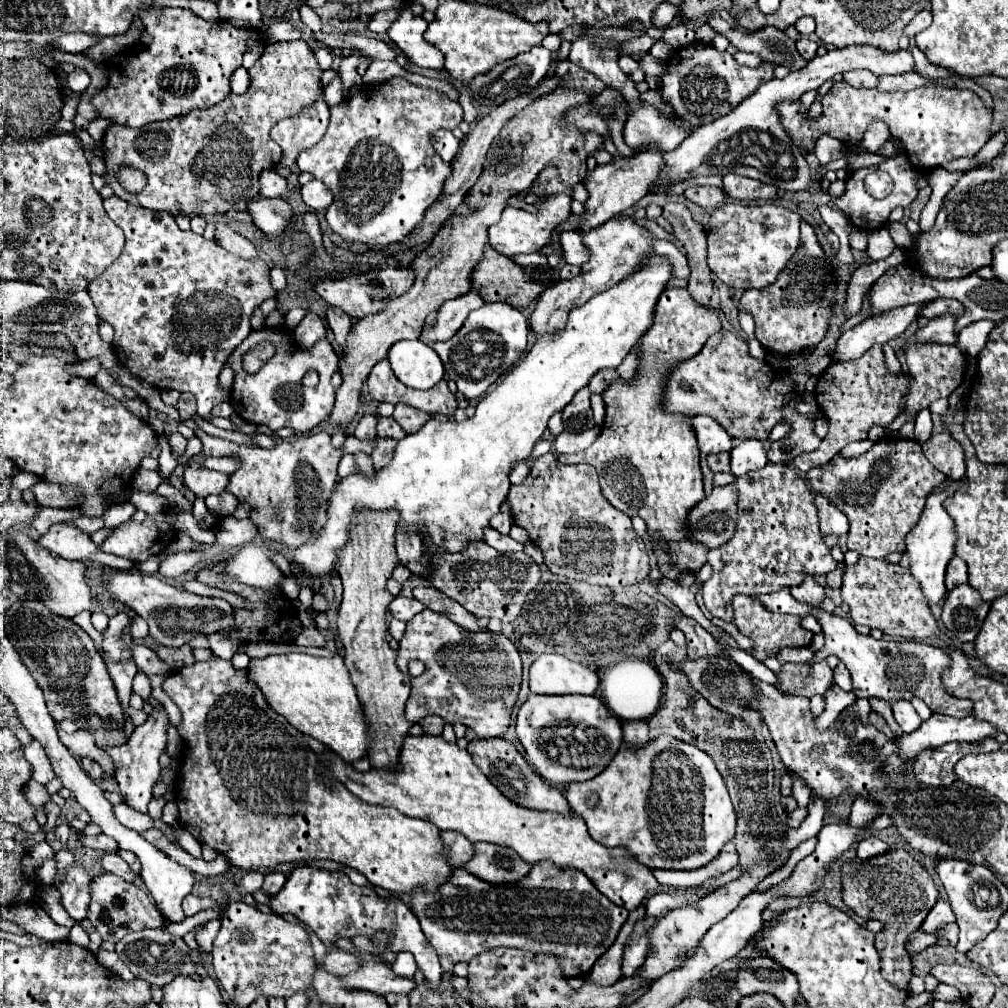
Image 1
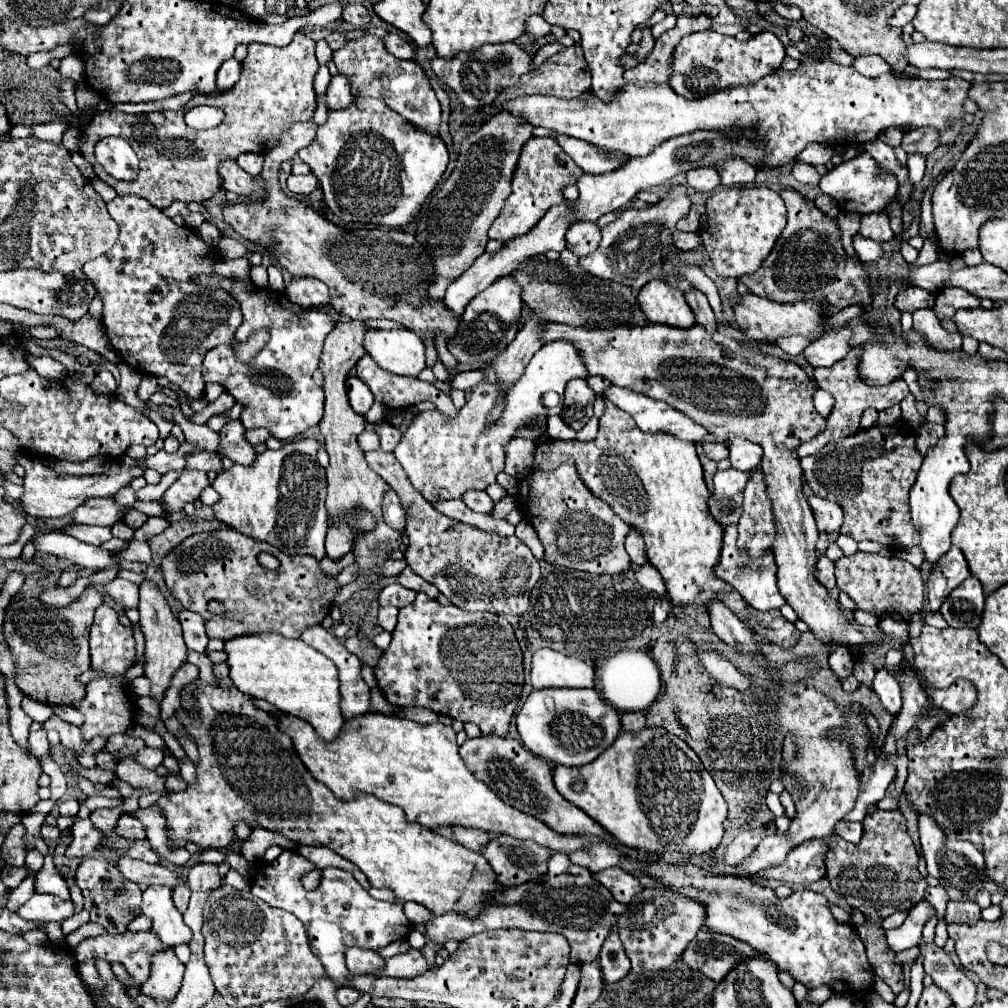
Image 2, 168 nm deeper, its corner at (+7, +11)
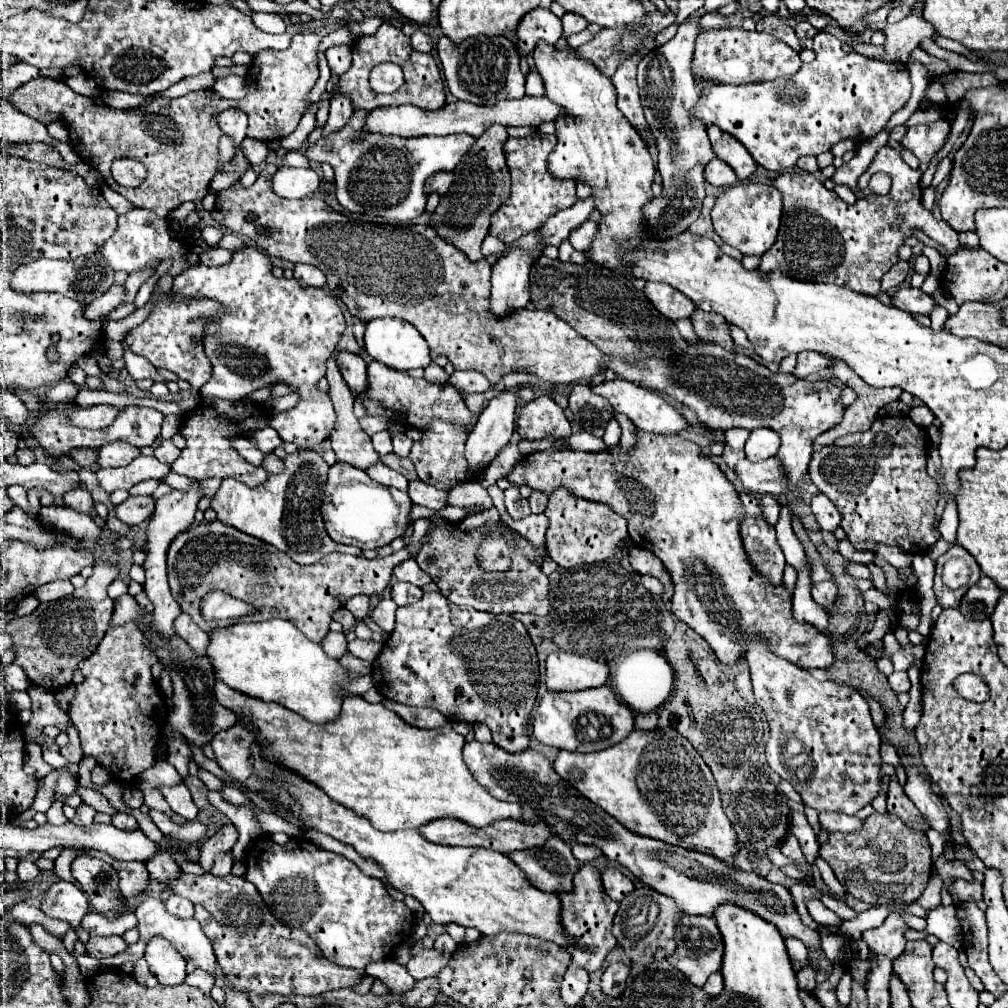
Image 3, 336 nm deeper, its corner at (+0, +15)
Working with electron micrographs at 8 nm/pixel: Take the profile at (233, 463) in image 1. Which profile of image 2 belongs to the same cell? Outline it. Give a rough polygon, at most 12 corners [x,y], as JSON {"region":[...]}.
{"region":[[241,420],[221,428],[219,454],[235,464],[251,464],[255,450]]}

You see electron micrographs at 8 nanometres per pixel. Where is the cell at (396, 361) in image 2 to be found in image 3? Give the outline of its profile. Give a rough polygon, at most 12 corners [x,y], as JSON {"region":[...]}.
{"region":[[400,318],[366,322],[368,354],[398,370],[426,368],[428,344]]}

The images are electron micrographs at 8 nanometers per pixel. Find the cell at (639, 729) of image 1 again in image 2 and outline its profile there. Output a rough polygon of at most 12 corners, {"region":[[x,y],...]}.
{"region":[[623,712],[623,730],[645,728],[643,712]]}

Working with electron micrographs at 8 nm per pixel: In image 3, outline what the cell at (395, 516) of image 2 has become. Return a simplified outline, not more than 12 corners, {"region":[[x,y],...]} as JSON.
{"region":[[382,462],[366,470],[378,484],[406,492],[408,480]]}

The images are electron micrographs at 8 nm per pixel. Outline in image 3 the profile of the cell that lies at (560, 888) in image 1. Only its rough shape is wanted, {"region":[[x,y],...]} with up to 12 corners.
{"region":[[590,864],[562,900],[562,926],[578,944],[572,962],[588,972],[616,946],[618,902]]}

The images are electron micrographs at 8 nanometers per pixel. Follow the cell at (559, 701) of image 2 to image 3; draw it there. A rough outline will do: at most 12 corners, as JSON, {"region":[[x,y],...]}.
{"region":[[608,686],[546,692],[534,738],[598,752],[634,730]]}

